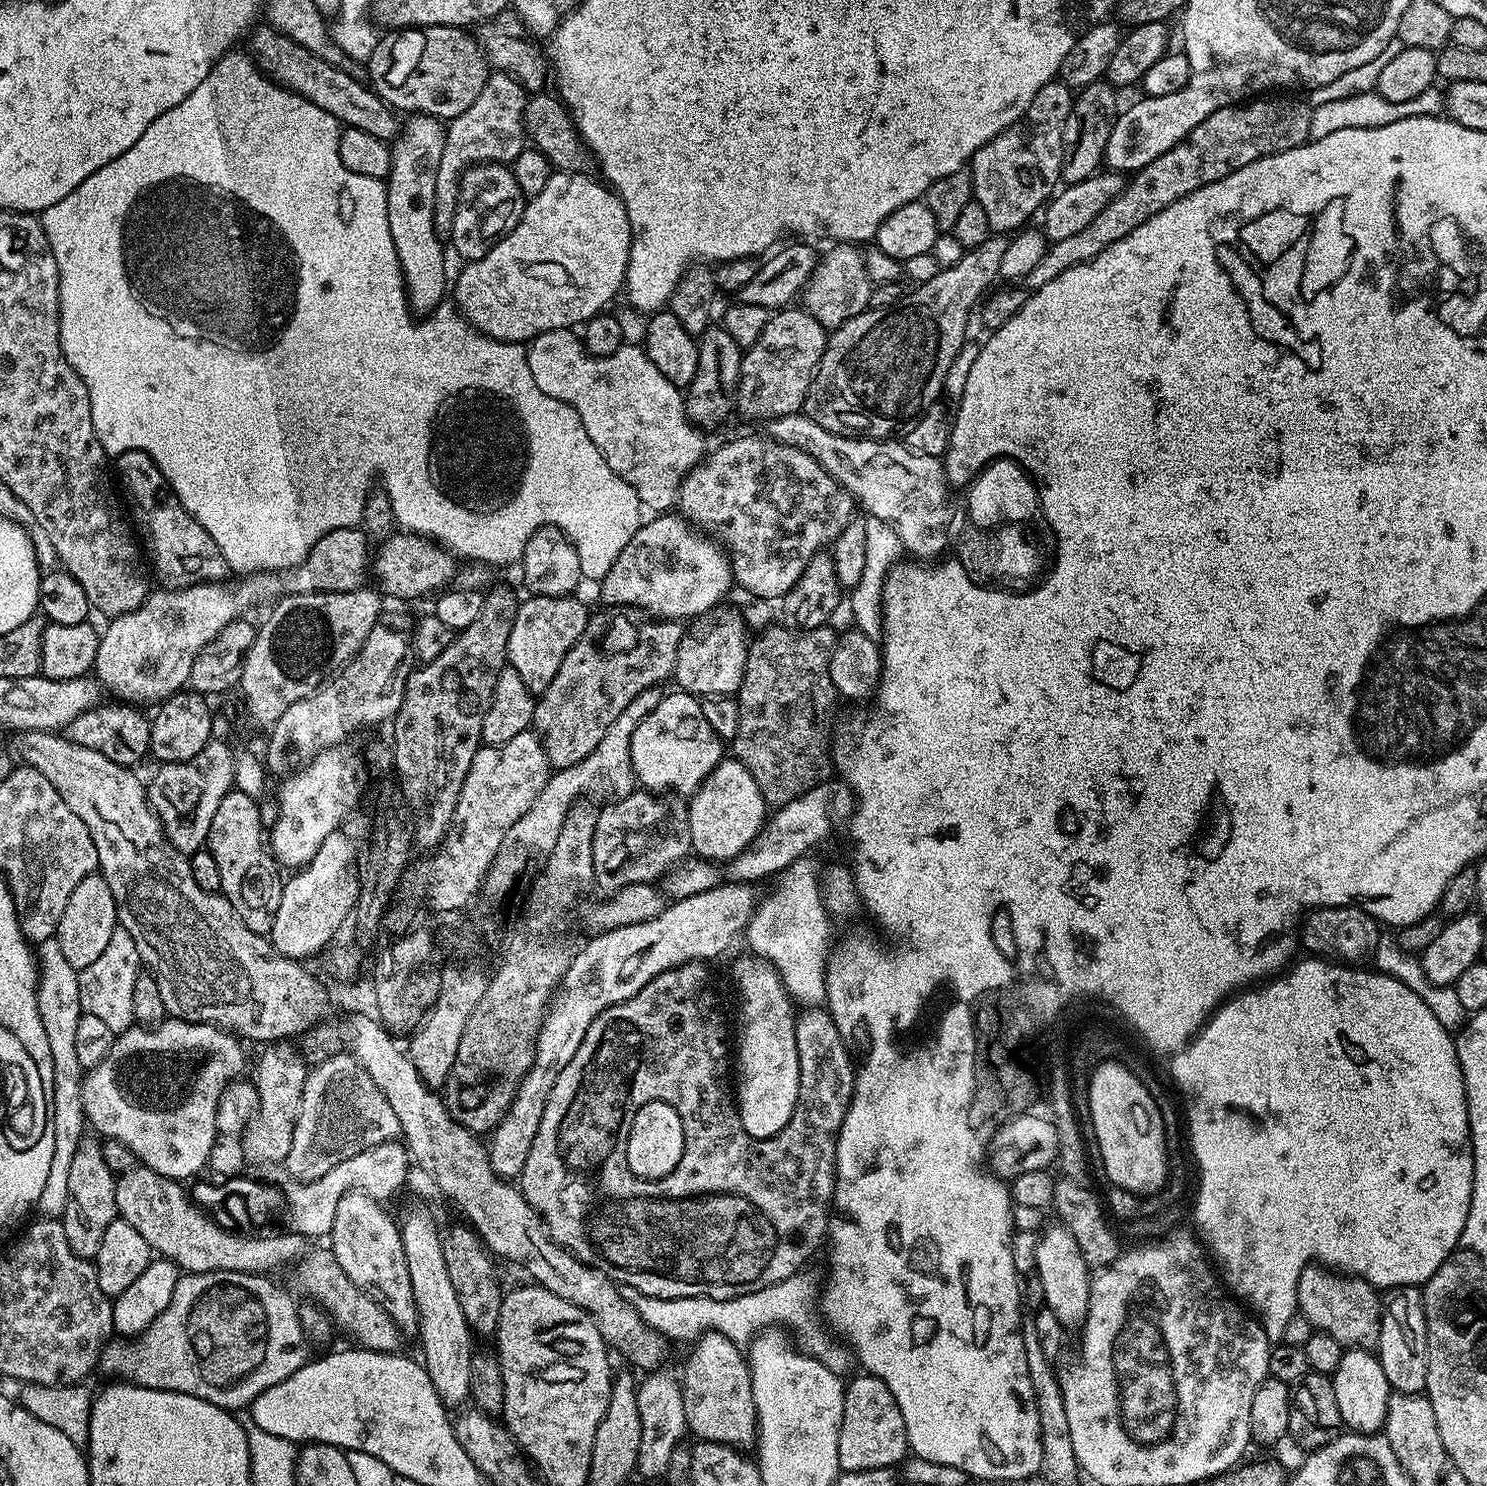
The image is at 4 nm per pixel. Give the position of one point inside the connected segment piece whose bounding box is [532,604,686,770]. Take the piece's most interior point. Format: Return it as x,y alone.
623,651

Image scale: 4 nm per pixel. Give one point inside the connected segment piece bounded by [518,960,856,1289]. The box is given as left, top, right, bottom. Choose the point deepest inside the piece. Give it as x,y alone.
667,1043

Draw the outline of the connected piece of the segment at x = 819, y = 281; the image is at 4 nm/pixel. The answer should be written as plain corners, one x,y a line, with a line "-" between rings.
840,242
828,257
817,263
814,274
802,293
802,307
809,312
825,330
835,330
850,318
869,311
874,285
866,274
864,257
859,247
848,242

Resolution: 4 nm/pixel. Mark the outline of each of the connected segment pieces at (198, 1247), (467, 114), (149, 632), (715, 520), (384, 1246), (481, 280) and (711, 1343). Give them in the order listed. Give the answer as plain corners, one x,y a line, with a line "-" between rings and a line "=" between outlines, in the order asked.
137,1166
116,1176
114,1198
119,1219
134,1226
153,1253
172,1260
185,1273
218,1270
272,1274
283,1260
291,1261
309,1251
309,1241
293,1230
285,1230
281,1236
239,1236
238,1231
221,1227
203,1207
195,1208
188,1201
184,1188
183,1183
=
499,70
493,71
489,75
486,86
482,86
482,94
478,94
478,98
474,98
474,106
470,106
470,110
466,110
461,116
455,116
453,120
447,125
444,133
444,149
442,150
442,162
438,162
438,183
434,185
434,230
442,238
448,238
452,235
452,223
454,222
454,210
456,209
456,203
460,201
462,195
462,189
460,189
460,175
467,170
468,164
471,166
484,166
489,162
492,164
507,165
509,162
514,161
518,158
518,154
524,147
526,147
526,137
524,132
523,112
526,101
526,89
523,84
520,83
517,77
502,72
=
359,527
339,528
330,530
330,534
318,538
308,557
293,568
284,568
280,572
253,572
243,578
229,579
227,582
205,582
192,584
188,588
153,591
144,599
140,608
107,621
108,629
103,629
96,655
95,679
107,691
109,688
116,695
113,697
121,701
131,702
136,706
163,702
187,685
190,666
194,666
194,658
198,658
206,642
213,640
218,630
222,630
222,626
241,619
247,613
244,611
251,604
258,603
263,596
268,602
272,602
282,596
307,592
349,592
361,587
365,583
364,571
368,568
368,546
370,540
=
764,434
742,436
738,440
732,440
729,444
722,445
721,448
714,449
713,452
711,449
704,459
689,472
688,477
681,482
678,497
679,515
699,529
701,533
707,534
713,541
722,545
723,551
732,564
733,581
737,585
741,584
749,597
758,599
780,600
784,597
794,586
794,582
798,582
798,578
802,574
802,570
806,570
810,558
814,558
814,554
821,551
825,546
831,545
832,541
836,539
836,535
842,530
846,530
846,526
854,519
852,508
854,509
852,495
825,468
818,466
818,462
814,462
814,458
810,458
810,454
806,454
794,446
780,444
777,440
769,440
767,435
=
364,1192
346,1193
338,1202
338,1208
335,1211
330,1233
330,1247
332,1253
338,1258
338,1266
346,1270
346,1278
350,1278
350,1282
354,1282
354,1286
361,1288
370,1298
374,1298
374,1302
378,1302
382,1310
390,1314
390,1318
398,1325
401,1333
415,1333
418,1328
418,1314
414,1306
414,1289
410,1287
410,1270
406,1267
406,1250
402,1250
400,1225
395,1219
392,1221
391,1214
384,1207
381,1201
375,1200
=
553,171
550,182
546,182
546,186
542,186
542,194
531,197
531,199
525,203
524,212
520,215
520,221
517,222
485,256
477,260
467,261
467,263
463,265
464,269
462,269
457,276
455,273
455,307
458,309
460,315
463,316
476,331
495,340
505,340
507,344
527,342
533,340
535,336
543,332
558,330
559,328
572,330
577,326
583,326
592,316
601,315
601,313
607,309
604,307
606,307
616,295
621,295
624,287
624,275
628,269
628,255
630,254
630,246
632,245
630,222
628,221
628,215
626,214
624,203
621,202
620,197
617,196
611,188
601,183
599,179
597,179
598,181
594,179
591,175
584,175
582,173
=
706,1332
699,1340
691,1345
692,1353
684,1364
682,1375
682,1402
686,1414
686,1428
689,1433
696,1435
697,1441
709,1440
725,1444
737,1450
748,1450
758,1440
756,1427
756,1407
752,1394
752,1376
748,1373
748,1362
745,1353
739,1345
717,1332

